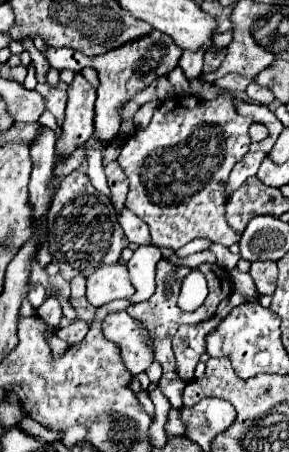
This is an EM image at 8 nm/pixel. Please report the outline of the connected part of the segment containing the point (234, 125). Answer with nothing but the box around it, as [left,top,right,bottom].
[118,95,252,251]

